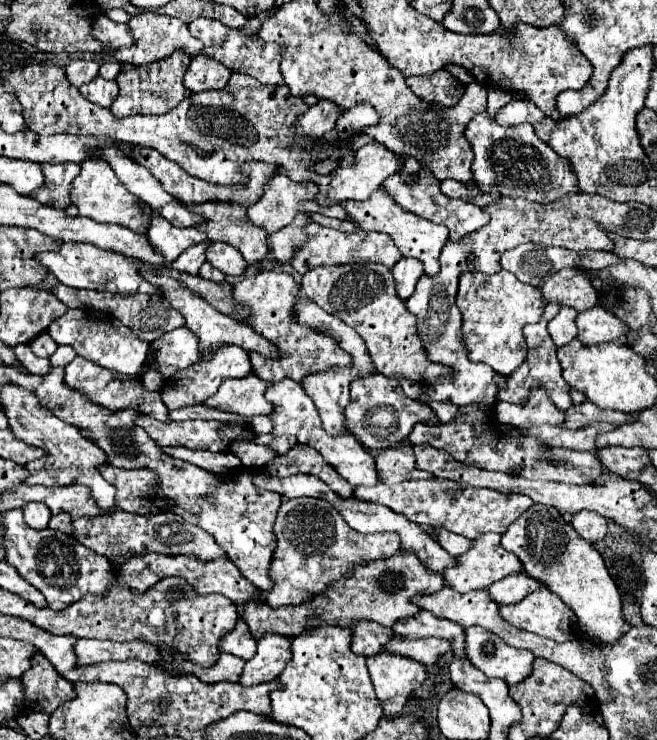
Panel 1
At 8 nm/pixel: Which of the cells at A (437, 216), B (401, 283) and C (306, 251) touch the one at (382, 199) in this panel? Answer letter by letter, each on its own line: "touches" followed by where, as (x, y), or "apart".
A: touches (415, 213)
B: touches (416, 259)
C: touches (384, 233)

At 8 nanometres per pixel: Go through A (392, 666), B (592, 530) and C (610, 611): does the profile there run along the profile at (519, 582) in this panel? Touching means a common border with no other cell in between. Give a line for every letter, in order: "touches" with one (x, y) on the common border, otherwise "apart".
A: apart
B: apart
C: touches (532, 577)

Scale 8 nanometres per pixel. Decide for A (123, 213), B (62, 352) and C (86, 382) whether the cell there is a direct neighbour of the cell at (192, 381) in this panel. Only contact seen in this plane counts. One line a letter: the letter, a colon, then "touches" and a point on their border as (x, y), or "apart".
A: apart
B: apart
C: touches (163, 401)

